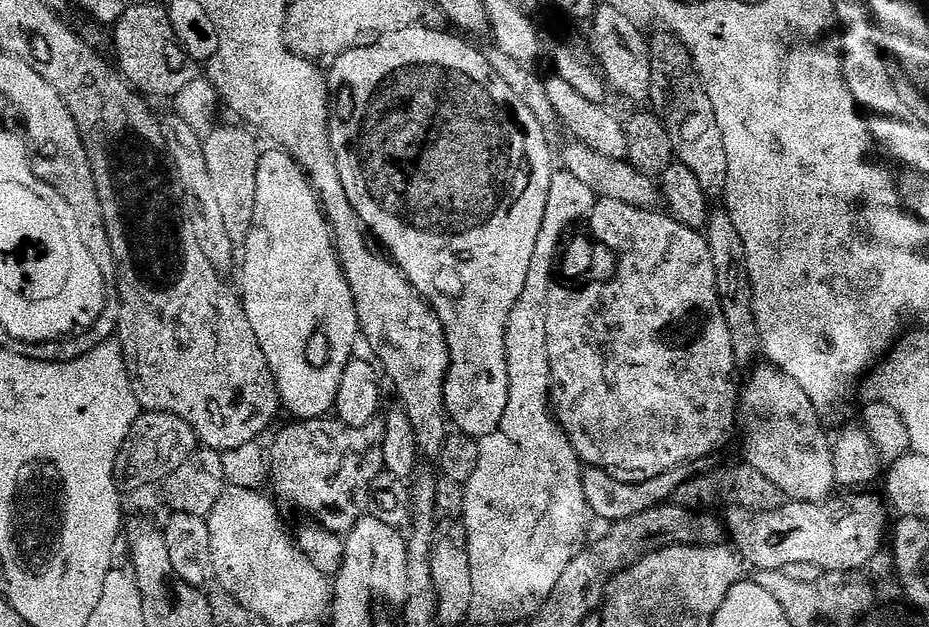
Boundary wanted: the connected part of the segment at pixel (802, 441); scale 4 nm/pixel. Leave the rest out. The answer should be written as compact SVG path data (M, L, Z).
M764 362L761 368L754 369L752 377L745 382L744 389L739 389L738 392L739 439L744 440L743 459L760 471L789 501L811 501L819 497L822 485L831 479L824 440L817 431L816 419L808 403L803 395L800 396L796 383L768 362Z

